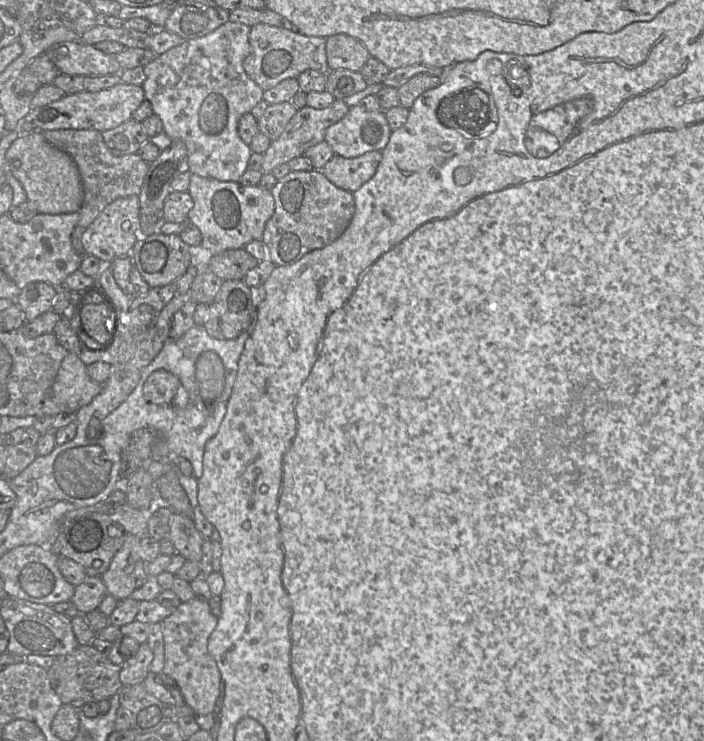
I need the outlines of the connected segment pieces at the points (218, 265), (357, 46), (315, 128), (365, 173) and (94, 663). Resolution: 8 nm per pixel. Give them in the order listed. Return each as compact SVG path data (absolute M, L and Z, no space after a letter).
M243 247L213 255L207 268L225 281L244 279L247 272L258 263L259 261Z
M344 33L326 38L326 54L330 70L360 71L370 57L361 41Z
M335 100L330 106L324 109L305 106L297 110L283 133L276 140L271 141L269 150L262 163L263 174L272 174L275 167L288 163L296 157L303 156L307 149L325 141L327 128L340 121L348 113L349 109L350 107L343 100Z
M370 151L355 158L334 154L321 171L335 186L353 193L374 176L381 159L381 151Z
M78 645L70 653L56 656L47 669L50 684L63 704L82 708L90 702L111 699L118 694L123 684L120 680L121 666L112 663L107 653L97 650L93 645Z

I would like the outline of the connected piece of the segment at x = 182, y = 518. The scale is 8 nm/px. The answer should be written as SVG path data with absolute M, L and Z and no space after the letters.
M173 512L169 538L177 554L181 554L188 561L197 563L201 561L204 538L197 530L191 516Z

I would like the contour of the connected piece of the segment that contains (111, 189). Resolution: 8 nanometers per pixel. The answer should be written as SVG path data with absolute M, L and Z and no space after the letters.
M56 129L43 131L42 134L50 144L67 153L78 168L83 186L83 202L79 210L79 221L71 235L71 242L75 251L85 256L83 233L111 202L118 198L139 195L149 164L137 154L112 154L101 132L96 130Z

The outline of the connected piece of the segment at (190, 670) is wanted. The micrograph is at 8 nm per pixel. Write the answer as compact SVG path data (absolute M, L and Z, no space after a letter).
M195 596L187 602L181 602L173 612L162 621L165 666L163 672L173 678L185 703L196 716L213 712L219 696L220 671L215 659L207 650L207 639L214 631L218 618L211 612L207 600Z

